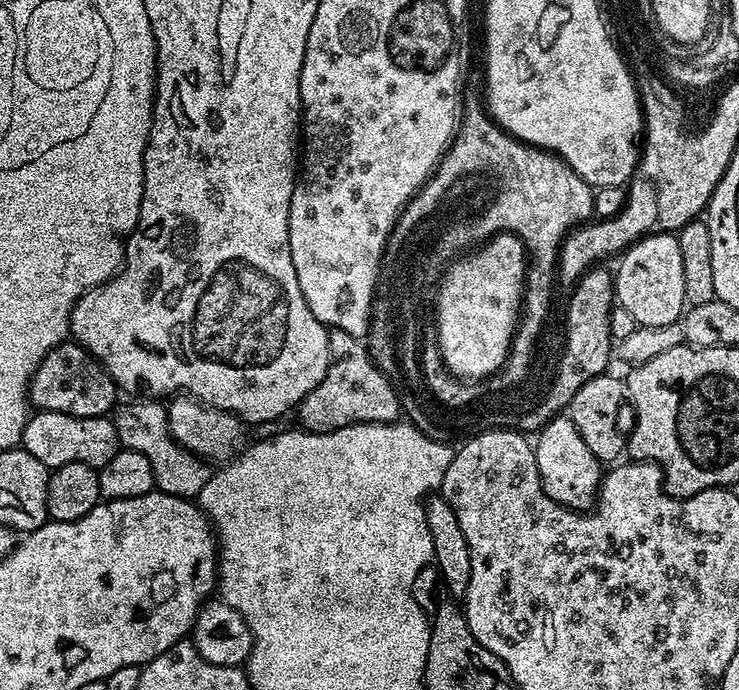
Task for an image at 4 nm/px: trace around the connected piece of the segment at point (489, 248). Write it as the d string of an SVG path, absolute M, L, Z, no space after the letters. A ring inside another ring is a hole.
M500 232L457 256L448 264L438 291L434 296L436 318L434 318L436 342L444 367L453 377L465 382L480 382L483 376L492 378L506 364L511 350L512 337L516 334L524 299L526 271L526 249L523 242L513 232Z

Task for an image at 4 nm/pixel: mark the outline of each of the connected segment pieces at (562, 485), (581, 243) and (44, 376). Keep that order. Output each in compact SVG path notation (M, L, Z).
M564 414L553 416L535 439L536 465L544 492L564 508L573 508L576 512L591 509L596 503L596 494L600 491L602 462L590 454L574 422Z
M643 178L633 179L626 188L623 210L608 220L597 219L595 222L585 223L564 237L558 261L559 279L561 281L579 281L597 262L604 262L607 256L614 255L613 257L615 257L617 254L623 253L631 248L637 240L642 240L649 235L657 227L657 218L658 194L655 186Z
M75 342L54 346L34 370L30 385L30 404L42 412L71 416L108 416L117 407L118 389L101 364Z

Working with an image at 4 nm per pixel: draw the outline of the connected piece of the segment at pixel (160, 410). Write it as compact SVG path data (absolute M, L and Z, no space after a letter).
M156 400L130 402L132 403L124 406L119 405L112 418L121 447L125 451L140 453L149 459L157 491L184 499L199 497L211 476L211 467L201 457L185 451L173 439L169 433L167 409L163 403Z

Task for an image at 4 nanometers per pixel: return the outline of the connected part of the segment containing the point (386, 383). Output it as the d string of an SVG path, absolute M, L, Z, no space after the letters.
M335 330L328 333L330 363L322 382L300 401L299 427L305 432L333 432L349 428L351 424L394 424L402 416L402 396L396 393L397 385L374 366L365 341Z

